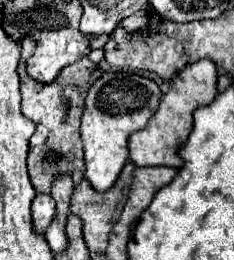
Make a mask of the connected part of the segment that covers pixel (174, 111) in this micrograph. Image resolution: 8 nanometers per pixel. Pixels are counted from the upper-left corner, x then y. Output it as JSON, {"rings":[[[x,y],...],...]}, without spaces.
{"rings":[[[204,58],[196,64],[186,66],[178,76],[172,80],[170,92],[162,98],[160,108],[156,114],[148,120],[146,128],[130,136],[130,160],[136,162],[136,166],[174,166],[180,168],[182,158],[178,154],[178,148],[184,140],[188,140],[192,132],[192,112],[200,106],[208,106],[218,96],[218,72],[216,66]]]}

